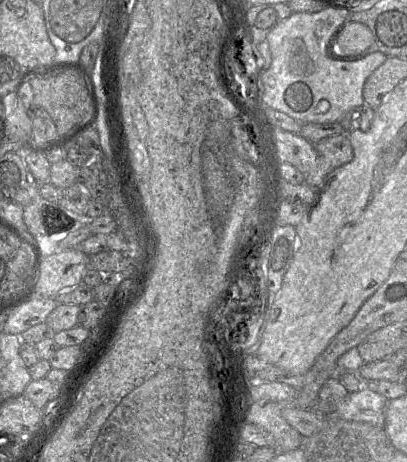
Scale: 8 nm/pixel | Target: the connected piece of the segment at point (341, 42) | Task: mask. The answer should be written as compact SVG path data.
M349 19L336 33L328 46L328 55L336 56L358 55L368 49L374 42L371 30L363 23Z

